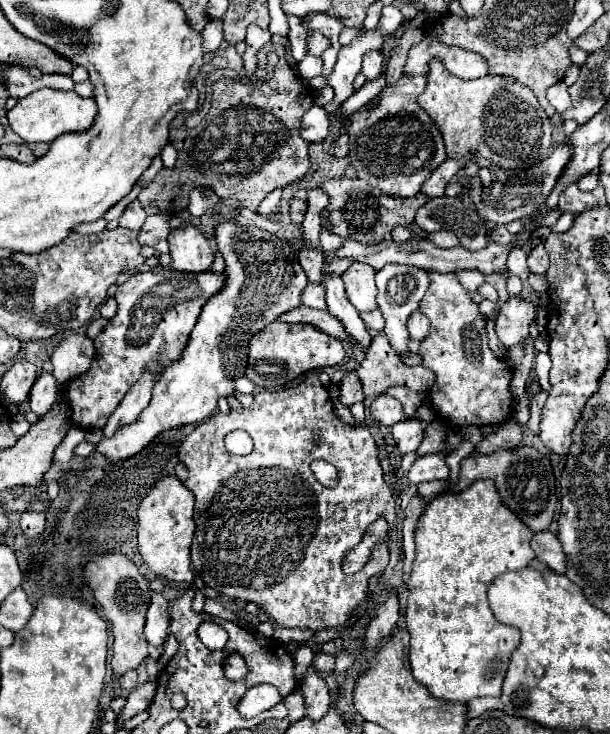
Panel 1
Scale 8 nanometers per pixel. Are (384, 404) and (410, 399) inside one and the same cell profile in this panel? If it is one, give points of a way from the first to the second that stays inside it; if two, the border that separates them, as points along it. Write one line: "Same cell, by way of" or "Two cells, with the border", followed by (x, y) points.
Two cells, with the border (388, 393), (390, 394), (390, 396), (397, 398), (401, 402), (406, 417)

